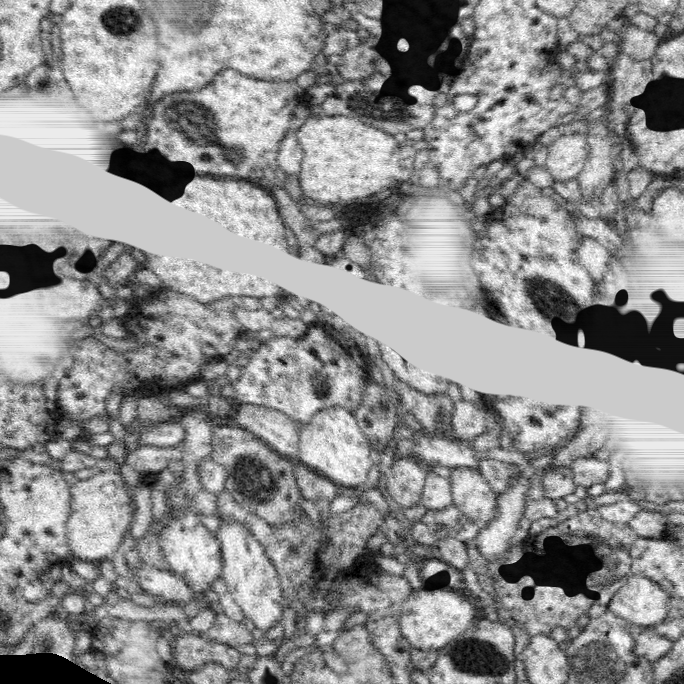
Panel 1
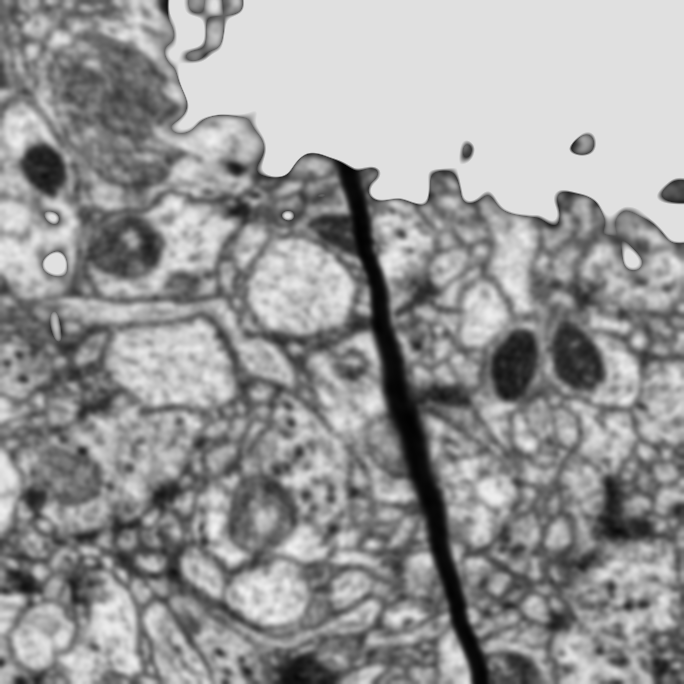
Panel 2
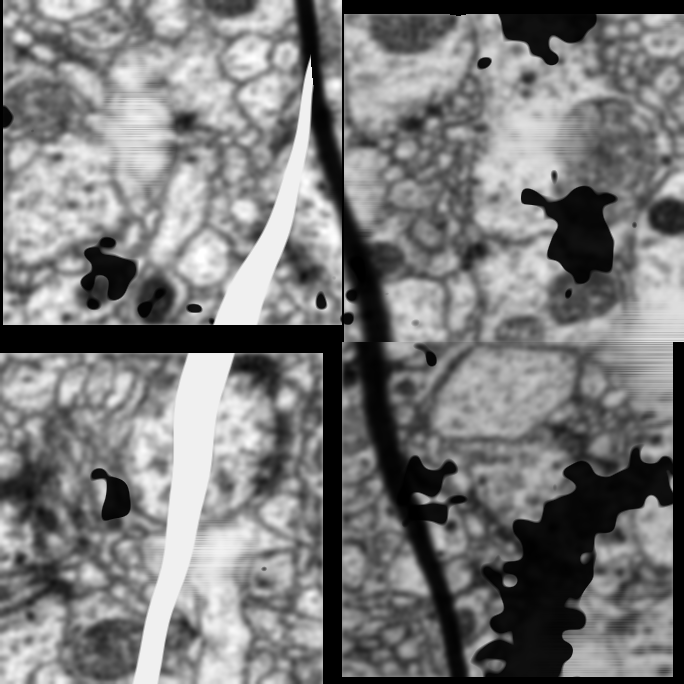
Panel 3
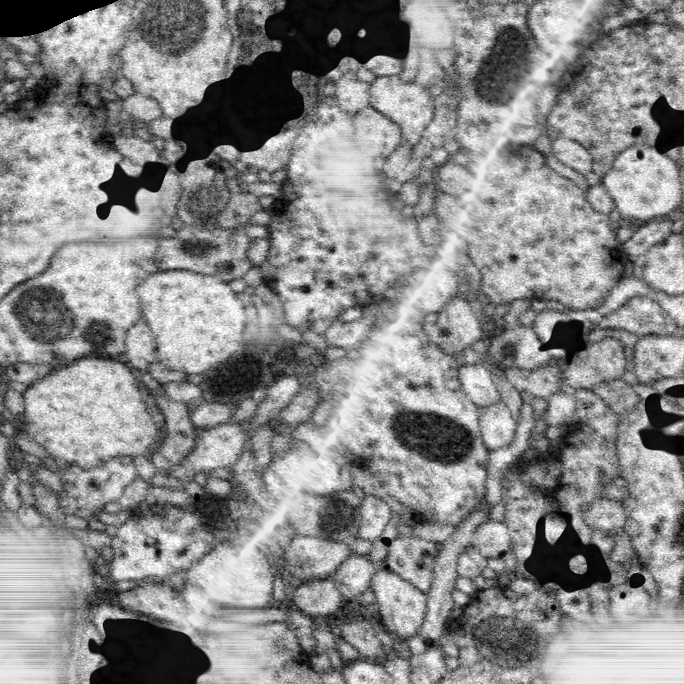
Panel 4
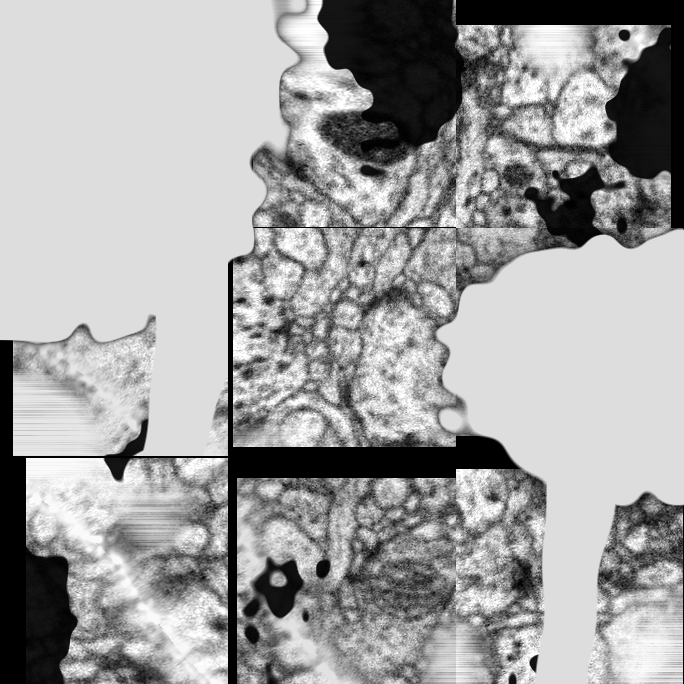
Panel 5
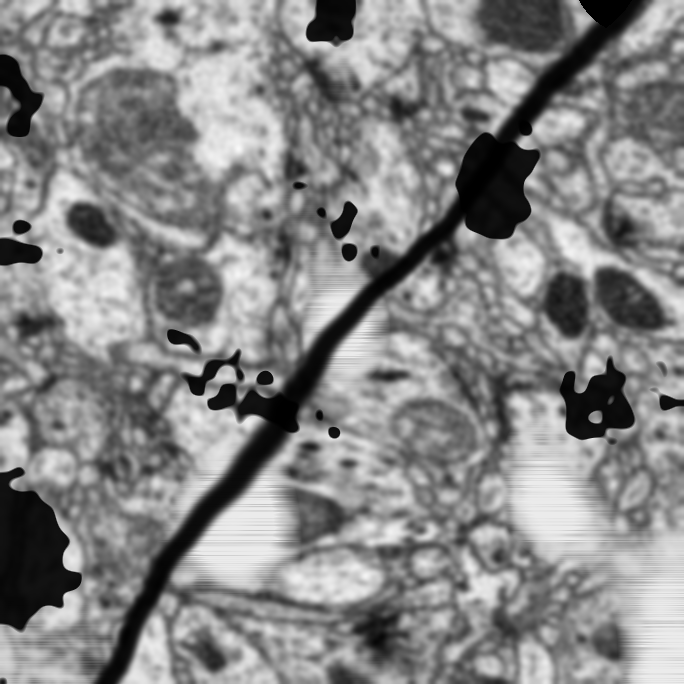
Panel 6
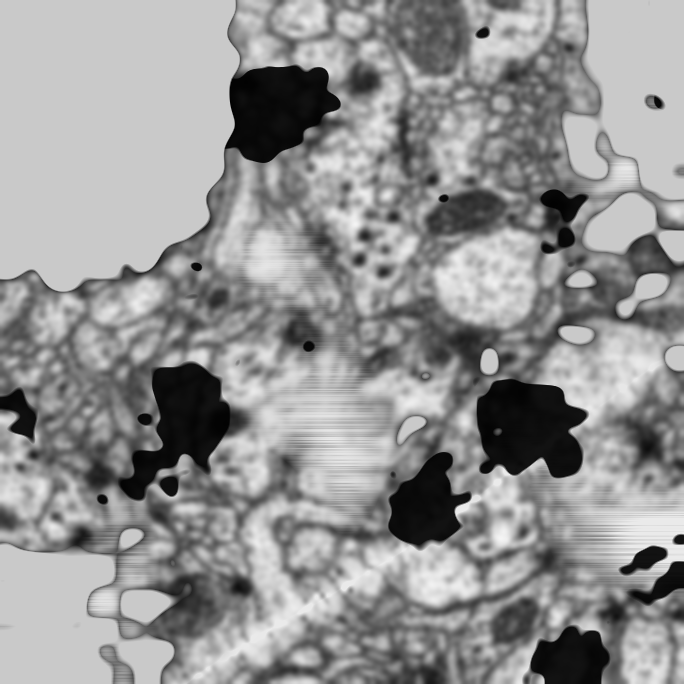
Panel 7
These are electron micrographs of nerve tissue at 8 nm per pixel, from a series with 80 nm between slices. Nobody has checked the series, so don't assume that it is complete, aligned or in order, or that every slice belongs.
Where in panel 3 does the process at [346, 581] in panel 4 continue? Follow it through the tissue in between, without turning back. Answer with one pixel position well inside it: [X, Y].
[308, 601]

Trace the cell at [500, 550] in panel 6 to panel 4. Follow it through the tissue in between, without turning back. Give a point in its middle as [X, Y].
[402, 609]

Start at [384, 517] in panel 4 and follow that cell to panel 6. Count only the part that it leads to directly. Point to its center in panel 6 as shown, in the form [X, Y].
[494, 492]

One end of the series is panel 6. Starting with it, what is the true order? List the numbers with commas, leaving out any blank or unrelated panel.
6, 2, 3, 7, 1, 5, 4

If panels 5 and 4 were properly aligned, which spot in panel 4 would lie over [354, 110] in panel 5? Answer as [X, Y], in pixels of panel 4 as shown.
[425, 412]

